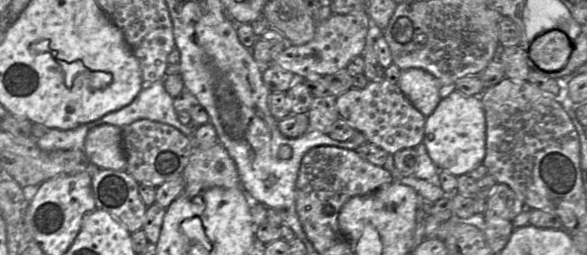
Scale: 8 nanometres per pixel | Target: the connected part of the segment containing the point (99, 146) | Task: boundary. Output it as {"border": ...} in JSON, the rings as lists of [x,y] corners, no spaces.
{"border":[[[111,124],[93,127],[86,136],[84,153],[94,168],[126,170],[122,128]]]}

